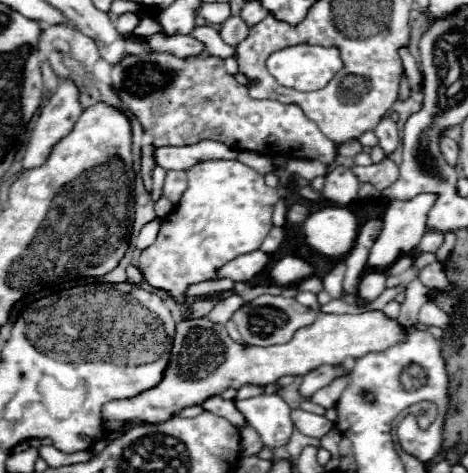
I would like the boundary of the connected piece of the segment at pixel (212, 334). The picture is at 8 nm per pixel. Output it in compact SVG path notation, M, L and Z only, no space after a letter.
M365 311L361 315L327 315L327 313L319 313L317 319L299 329L291 341L283 343L283 345L269 345L265 349L255 347L255 345L241 345L237 341L233 341L227 335L227 329L223 325L211 323L209 319L185 319L181 323L177 323L177 333L175 333L175 341L173 341L173 349L171 349L171 357L169 357L169 365L165 369L165 377L159 381L159 385L155 385L153 389L147 389L145 393L139 393L137 397L129 397L129 399L117 399L117 401L109 401L107 405L103 405L103 425L101 425L101 437L97 437L91 447L97 441L107 439L111 433L121 431L125 425L129 423L161 423L161 421L169 421L175 413L179 413L185 407L193 407L193 405L201 405L205 399L213 397L213 395L221 395L225 389L239 389L243 385L259 385L259 387L267 387L271 383L275 383L277 379L285 377L285 375L305 375L321 365L341 365L343 361L353 361L363 357L365 353L371 351L383 351L389 349L391 345L399 343L405 339L405 329L399 321L385 317L381 311Z

